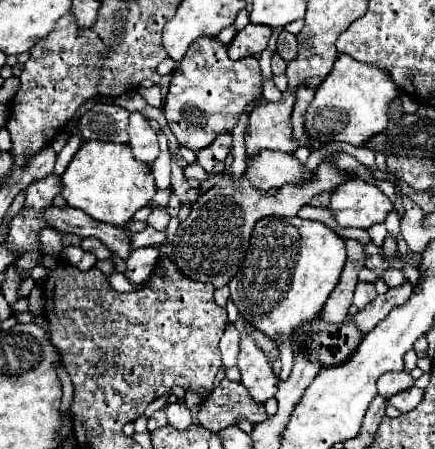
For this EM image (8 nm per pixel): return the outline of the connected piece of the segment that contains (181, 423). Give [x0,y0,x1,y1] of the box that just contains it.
[167,403,193,431]

